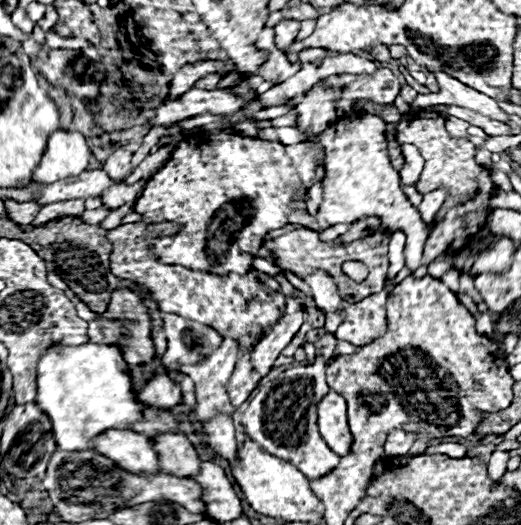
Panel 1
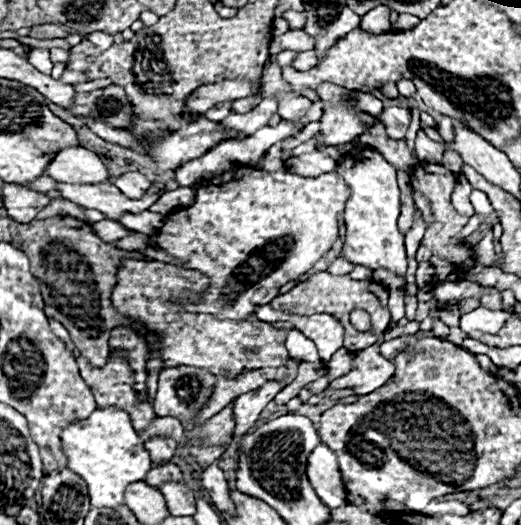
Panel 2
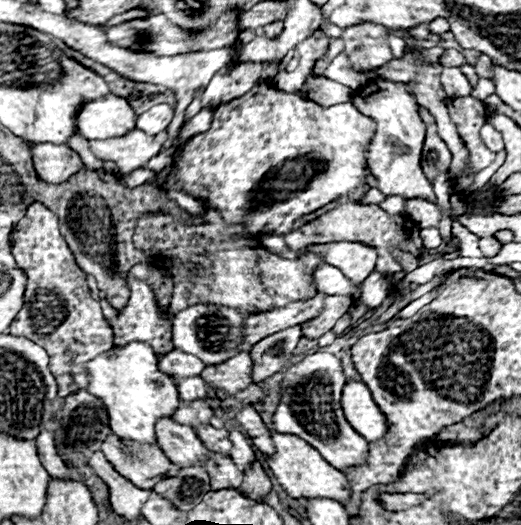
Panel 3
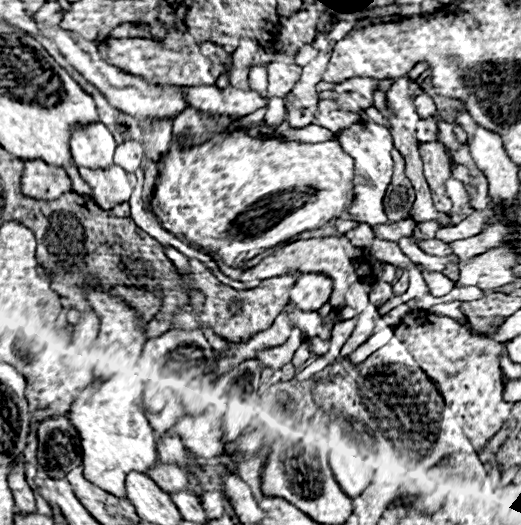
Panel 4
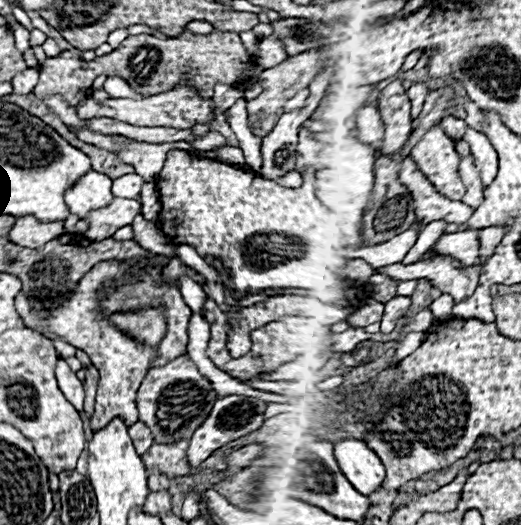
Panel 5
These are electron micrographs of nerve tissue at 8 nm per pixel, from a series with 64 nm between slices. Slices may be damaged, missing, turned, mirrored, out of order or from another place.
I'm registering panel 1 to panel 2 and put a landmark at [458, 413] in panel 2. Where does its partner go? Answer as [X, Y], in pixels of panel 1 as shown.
[450, 368]

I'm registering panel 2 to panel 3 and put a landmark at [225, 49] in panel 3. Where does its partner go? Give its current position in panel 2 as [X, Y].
[192, 126]

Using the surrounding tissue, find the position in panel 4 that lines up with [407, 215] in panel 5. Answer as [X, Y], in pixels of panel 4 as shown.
[410, 206]

